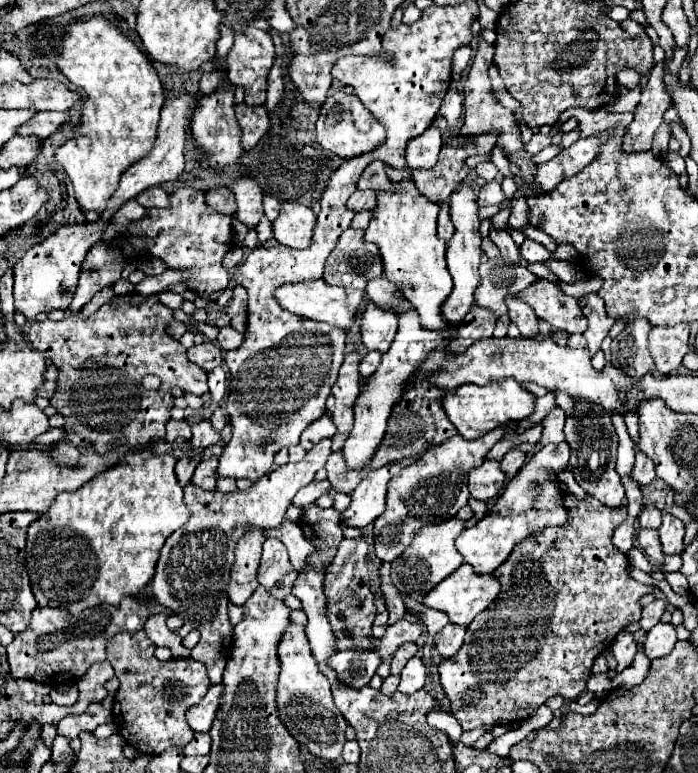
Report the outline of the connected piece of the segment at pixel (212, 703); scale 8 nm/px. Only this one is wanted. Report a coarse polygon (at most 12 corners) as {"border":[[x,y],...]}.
{"border":[[210,685],[188,709],[188,725],[206,733],[220,707],[224,685]]}

